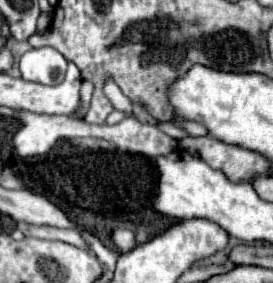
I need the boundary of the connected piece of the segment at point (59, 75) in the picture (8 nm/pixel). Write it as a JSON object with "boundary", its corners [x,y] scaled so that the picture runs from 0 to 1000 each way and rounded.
{"boundary":[[[198,166],[110,173],[73,208],[73,265],[95,286],[154,300],[212,300],[242,265],[242,208]]]}

